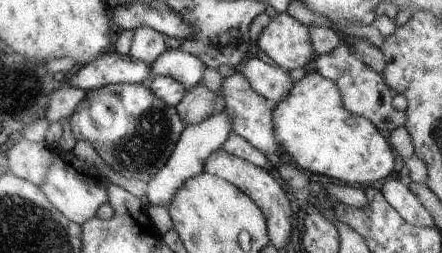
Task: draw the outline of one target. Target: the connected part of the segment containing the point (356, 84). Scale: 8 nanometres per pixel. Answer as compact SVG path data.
M345 40L331 52L315 57L311 68L324 78L335 82L341 94L343 107L350 114L367 118L379 131L392 132L400 126L405 126L407 114L394 108L392 88L386 84L382 74L375 73L368 68L366 62L356 56L356 52Z

